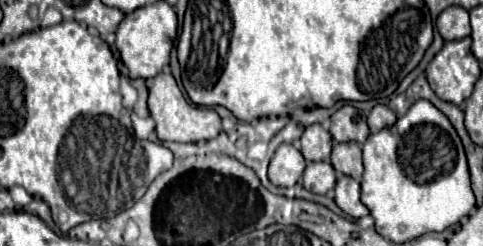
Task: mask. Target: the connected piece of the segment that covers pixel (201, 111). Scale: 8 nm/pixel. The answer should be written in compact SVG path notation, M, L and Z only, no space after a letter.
M170 71L158 73L150 81L150 95L148 95L148 109L152 119L156 121L156 135L160 141L182 141L182 143L196 143L200 139L214 139L220 131L220 115L208 107L192 105L180 93L174 77Z

